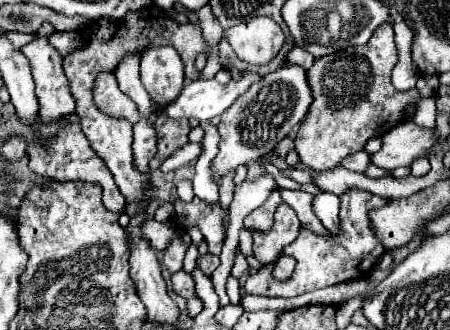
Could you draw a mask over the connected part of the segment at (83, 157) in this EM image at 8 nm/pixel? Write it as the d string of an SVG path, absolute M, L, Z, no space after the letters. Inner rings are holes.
M67 123L51 143L29 145L27 151L31 157L29 167L37 175L47 175L47 177L53 177L57 181L91 181L91 183L97 183L103 189L103 205L111 211L123 213L125 199L119 193L119 189L111 177L111 171L107 169L107 165L103 165L103 161L99 161L99 157L95 157L95 151L91 149L87 137L83 137L83 131L77 123Z

